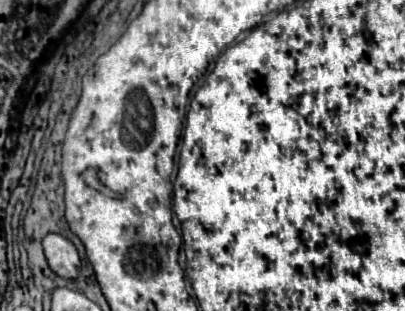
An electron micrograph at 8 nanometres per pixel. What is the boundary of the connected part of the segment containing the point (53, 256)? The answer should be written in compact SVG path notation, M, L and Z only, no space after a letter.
M48 234L44 238L44 254L50 268L62 278L76 278L80 274L80 256L76 246L62 234Z

